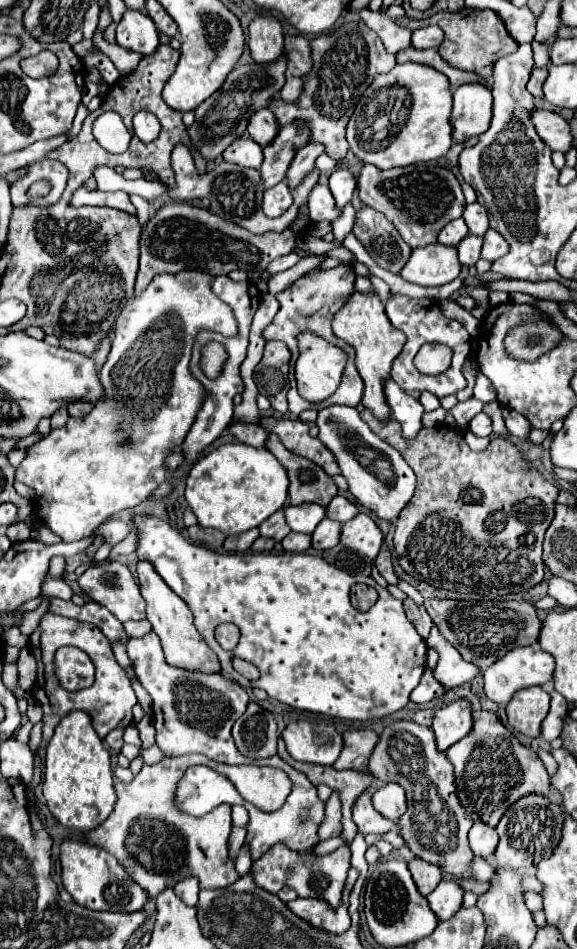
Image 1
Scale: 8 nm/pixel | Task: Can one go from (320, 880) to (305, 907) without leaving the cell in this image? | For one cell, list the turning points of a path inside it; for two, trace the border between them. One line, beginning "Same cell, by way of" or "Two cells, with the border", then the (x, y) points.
Two cells, with the border (298, 897), (322, 898), (326, 899), (334, 907), (339, 906), (347, 874), (351, 867)

